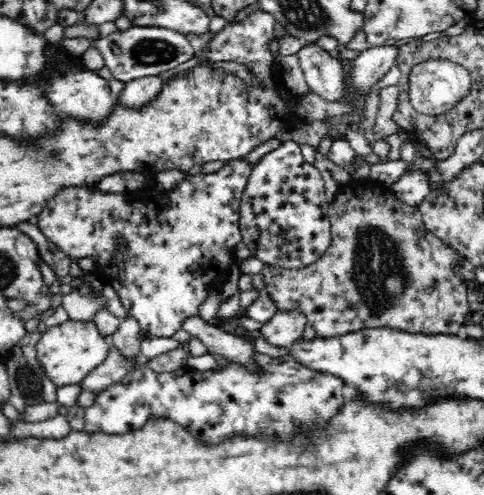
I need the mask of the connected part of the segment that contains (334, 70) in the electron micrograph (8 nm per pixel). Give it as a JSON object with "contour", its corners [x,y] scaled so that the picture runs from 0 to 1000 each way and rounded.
{"contour":[[[649,87],[638,93],[624,89],[614,115],[643,186],[688,208],[717,204],[719,168],[711,162],[715,154],[698,119]]]}

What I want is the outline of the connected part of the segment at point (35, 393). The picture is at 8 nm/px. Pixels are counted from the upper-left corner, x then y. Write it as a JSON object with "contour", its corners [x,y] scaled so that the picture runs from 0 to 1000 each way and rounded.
{"contour":[[[62,661],[58,673],[43,685],[33,701],[25,701],[6,733],[19,758],[23,800],[14,814],[33,826],[58,820],[112,818],[118,800],[114,780],[76,727],[72,697],[83,689],[89,671]]]}

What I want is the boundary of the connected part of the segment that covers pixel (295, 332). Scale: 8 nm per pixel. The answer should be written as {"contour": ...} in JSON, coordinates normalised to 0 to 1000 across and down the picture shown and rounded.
{"contour":[[[616,626],[568,630],[535,665],[550,693],[568,701],[603,701],[622,689],[632,636]]]}

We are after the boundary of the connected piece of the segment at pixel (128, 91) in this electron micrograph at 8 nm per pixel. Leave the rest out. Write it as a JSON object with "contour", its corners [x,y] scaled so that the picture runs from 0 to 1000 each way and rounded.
{"contour":[[[300,154],[256,170],[242,212],[264,222],[298,218],[331,190],[337,176],[335,162],[324,154]]]}

